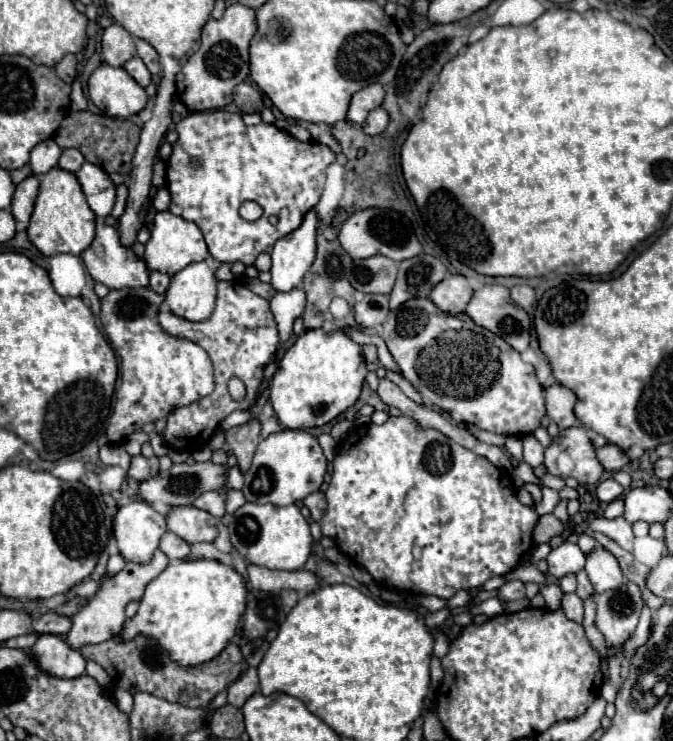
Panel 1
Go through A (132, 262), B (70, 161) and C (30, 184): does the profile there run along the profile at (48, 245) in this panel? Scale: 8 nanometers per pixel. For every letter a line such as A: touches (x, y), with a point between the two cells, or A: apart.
A: touches (95, 228)
B: touches (66, 170)
C: touches (34, 204)

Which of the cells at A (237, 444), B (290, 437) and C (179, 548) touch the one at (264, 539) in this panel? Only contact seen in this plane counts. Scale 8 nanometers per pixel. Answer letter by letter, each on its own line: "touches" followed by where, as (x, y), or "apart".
A: apart
B: touches (271, 502)
C: apart

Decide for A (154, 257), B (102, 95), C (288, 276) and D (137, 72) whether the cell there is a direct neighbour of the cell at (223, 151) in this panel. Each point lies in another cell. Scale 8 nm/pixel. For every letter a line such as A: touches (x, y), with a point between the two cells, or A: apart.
A: touches (195, 224)
B: apart
C: touches (292, 230)
D: apart

